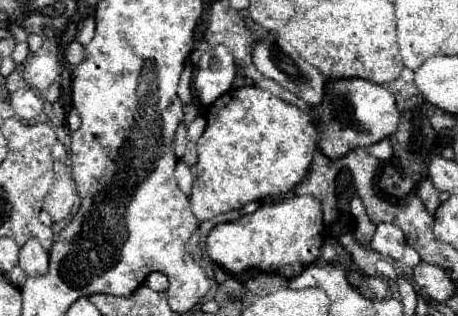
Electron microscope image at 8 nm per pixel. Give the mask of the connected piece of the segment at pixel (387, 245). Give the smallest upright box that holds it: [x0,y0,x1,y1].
[370,223,406,259]

